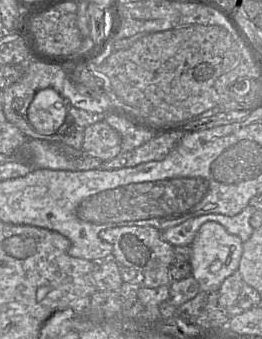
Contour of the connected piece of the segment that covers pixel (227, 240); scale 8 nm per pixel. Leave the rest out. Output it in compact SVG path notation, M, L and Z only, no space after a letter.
M207 221L199 228L191 244L190 263L192 275L198 281L200 290L218 292L223 281L238 270L243 243L238 236L229 233L218 222Z

